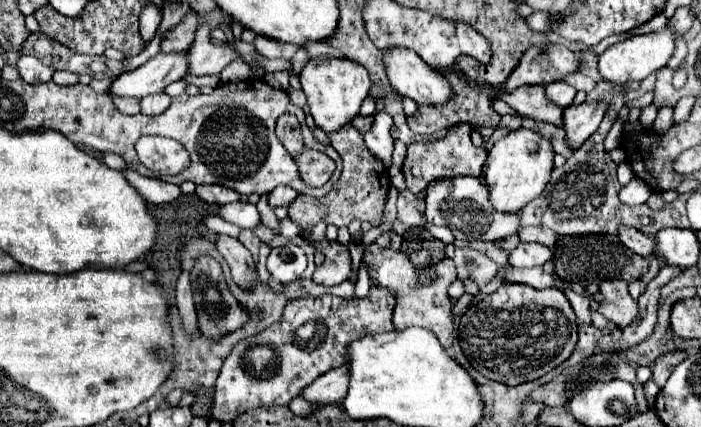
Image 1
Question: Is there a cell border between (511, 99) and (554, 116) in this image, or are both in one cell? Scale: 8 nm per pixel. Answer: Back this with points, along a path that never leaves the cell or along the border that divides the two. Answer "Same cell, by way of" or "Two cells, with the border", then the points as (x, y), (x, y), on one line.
Same cell, by way of (532, 109)

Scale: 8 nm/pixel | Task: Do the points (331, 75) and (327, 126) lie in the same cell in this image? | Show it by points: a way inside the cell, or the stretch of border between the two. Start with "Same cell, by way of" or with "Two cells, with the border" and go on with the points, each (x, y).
Same cell, by way of (336, 88), (335, 120)

